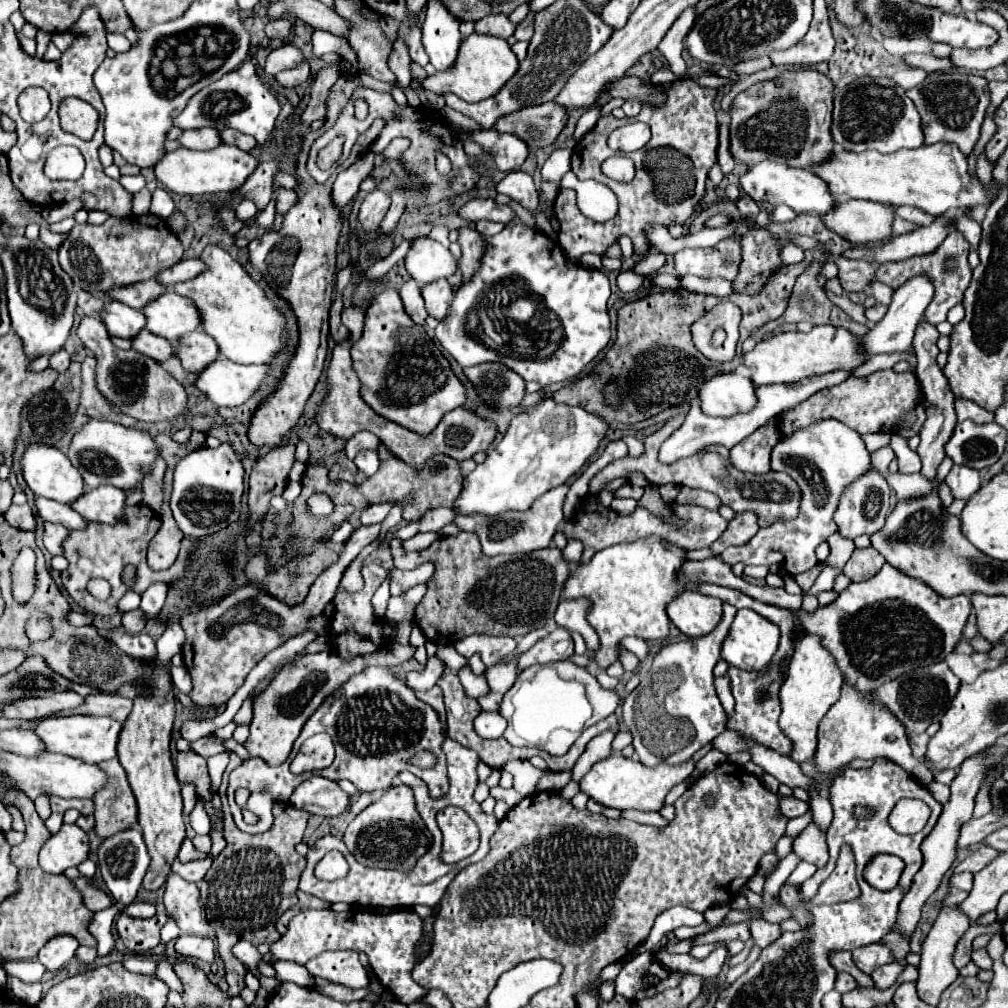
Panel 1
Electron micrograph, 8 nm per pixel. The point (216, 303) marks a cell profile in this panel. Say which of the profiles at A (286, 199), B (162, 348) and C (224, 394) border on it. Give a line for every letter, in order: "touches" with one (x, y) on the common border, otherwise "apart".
A: apart
B: apart
C: touches (241, 363)

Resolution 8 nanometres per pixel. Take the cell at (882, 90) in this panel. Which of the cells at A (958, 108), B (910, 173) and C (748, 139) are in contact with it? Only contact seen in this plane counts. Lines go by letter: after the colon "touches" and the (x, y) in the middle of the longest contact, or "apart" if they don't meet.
A: touches (919, 115)
B: touches (878, 151)
C: touches (832, 118)

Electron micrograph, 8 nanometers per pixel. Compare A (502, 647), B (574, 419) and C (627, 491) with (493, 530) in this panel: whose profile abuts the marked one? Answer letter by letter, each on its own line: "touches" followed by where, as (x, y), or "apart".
A: apart
B: touches (511, 509)
C: apart

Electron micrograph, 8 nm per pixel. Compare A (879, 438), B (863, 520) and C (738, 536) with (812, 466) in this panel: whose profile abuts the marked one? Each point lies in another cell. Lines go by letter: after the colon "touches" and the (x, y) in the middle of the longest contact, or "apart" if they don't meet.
A: touches (864, 444)
B: touches (841, 494)
C: touches (739, 545)

